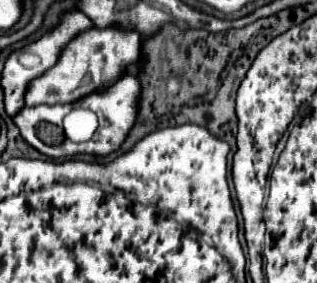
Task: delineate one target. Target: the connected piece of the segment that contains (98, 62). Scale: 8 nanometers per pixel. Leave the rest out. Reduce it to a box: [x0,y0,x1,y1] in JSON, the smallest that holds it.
[24,25,140,107]

